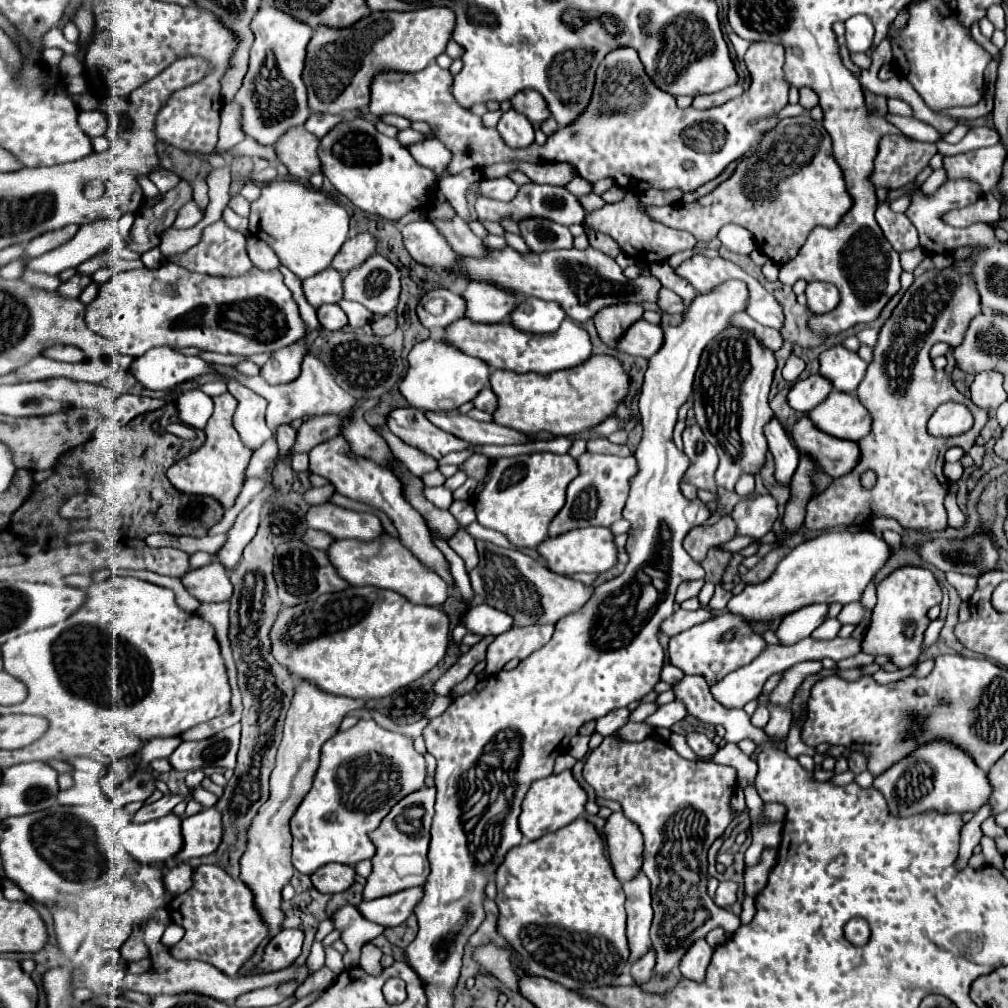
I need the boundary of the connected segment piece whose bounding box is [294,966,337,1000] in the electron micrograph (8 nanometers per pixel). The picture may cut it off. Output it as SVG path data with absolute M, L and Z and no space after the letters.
M324 966L300 984L294 995L297 1000L301 1000L301 998L305 998L313 991L325 990L328 986L334 984L336 977L329 968Z

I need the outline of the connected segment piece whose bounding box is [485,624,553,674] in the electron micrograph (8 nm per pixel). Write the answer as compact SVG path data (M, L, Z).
M533 624L523 628L513 628L497 636L487 648L487 674L497 674L503 664L511 658L527 658L535 650L543 648L553 636L551 624Z

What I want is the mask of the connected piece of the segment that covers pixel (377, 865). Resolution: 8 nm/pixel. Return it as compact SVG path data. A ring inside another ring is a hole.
M421 788L411 796L405 796L401 802L393 806L393 810L383 818L381 826L371 832L371 840L377 846L377 854L373 856L373 872L367 878L363 898L373 900L387 894L395 894L399 890L407 890L413 886L423 886L429 876L429 840L431 840L431 820L435 806L435 788Z

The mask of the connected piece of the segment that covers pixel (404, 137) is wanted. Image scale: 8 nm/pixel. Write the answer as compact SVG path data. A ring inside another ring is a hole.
M405 128L405 130L399 130L399 132L397 132L397 140L399 140L403 146L409 146L411 142L421 142L423 136L421 136L421 132L415 132L415 130L411 130L411 128Z

